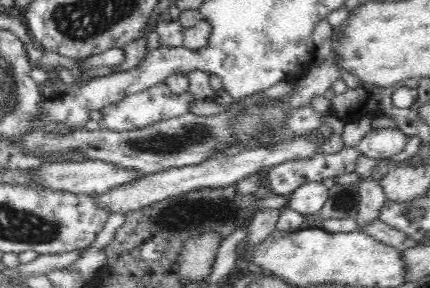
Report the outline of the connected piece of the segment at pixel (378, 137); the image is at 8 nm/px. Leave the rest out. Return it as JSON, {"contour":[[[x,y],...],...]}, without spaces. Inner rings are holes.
{"contour":[[[395,128],[373,129],[358,144],[361,153],[371,158],[390,159],[405,148],[408,136]]]}

